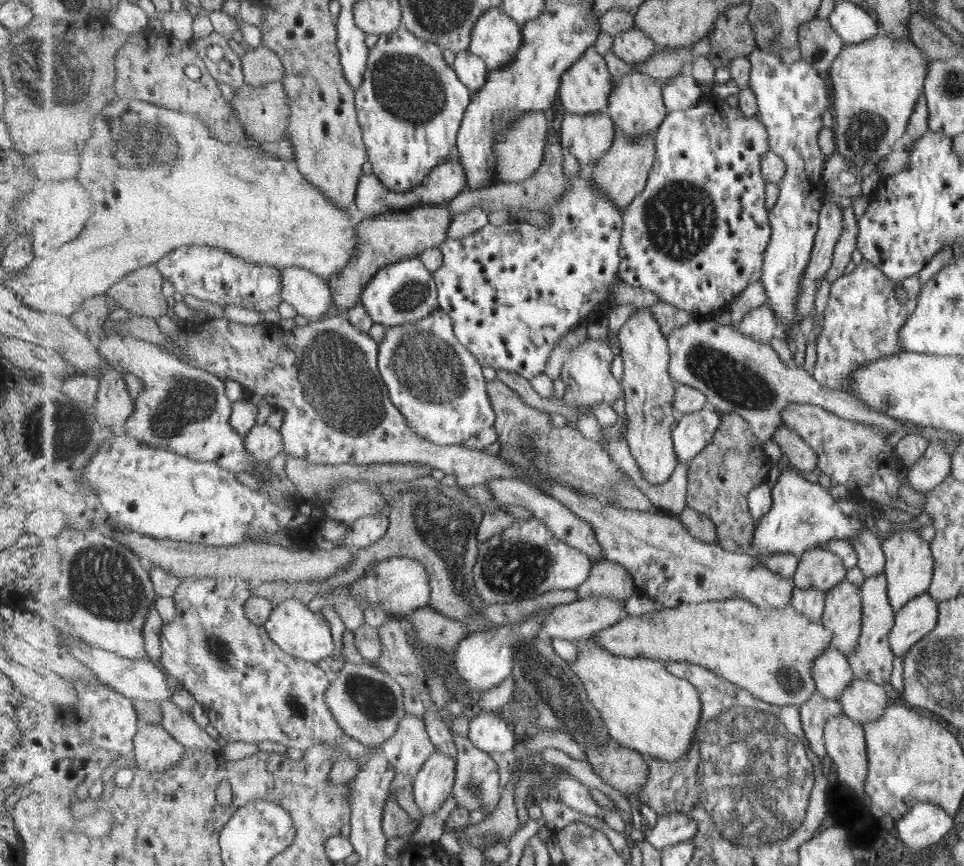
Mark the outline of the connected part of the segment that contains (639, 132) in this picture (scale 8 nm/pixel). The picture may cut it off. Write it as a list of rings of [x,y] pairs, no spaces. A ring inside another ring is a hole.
[[[637,71],[617,76],[614,79],[614,90],[607,112],[615,121],[616,126],[621,127],[621,130],[633,139],[643,137],[647,133],[656,133],[669,112],[662,87],[655,78]]]

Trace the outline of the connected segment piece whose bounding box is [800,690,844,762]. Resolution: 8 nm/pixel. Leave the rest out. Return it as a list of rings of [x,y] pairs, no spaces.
[[[818,690],[806,703],[800,705],[800,711],[803,715],[803,728],[807,732],[807,740],[810,741],[811,751],[823,762],[828,755],[826,750],[826,732],[827,722],[833,716],[844,714],[843,705],[840,701],[831,700],[823,696]]]

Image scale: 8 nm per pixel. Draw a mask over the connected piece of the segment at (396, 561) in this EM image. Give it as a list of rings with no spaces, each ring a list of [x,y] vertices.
[[[391,557],[371,566],[369,573],[350,584],[351,595],[359,601],[361,609],[373,606],[387,612],[394,618],[399,614],[417,611],[429,606],[431,598],[431,583],[429,571],[423,563],[409,557]]]

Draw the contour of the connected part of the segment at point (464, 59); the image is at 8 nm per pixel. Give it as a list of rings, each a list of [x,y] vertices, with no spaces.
[[[469,49],[455,54],[452,68],[473,94],[487,84],[487,74],[489,71],[485,61],[473,54]]]

